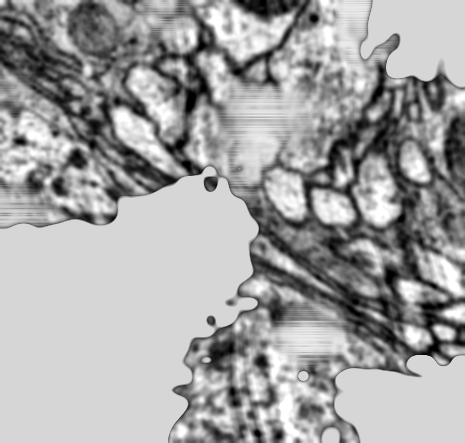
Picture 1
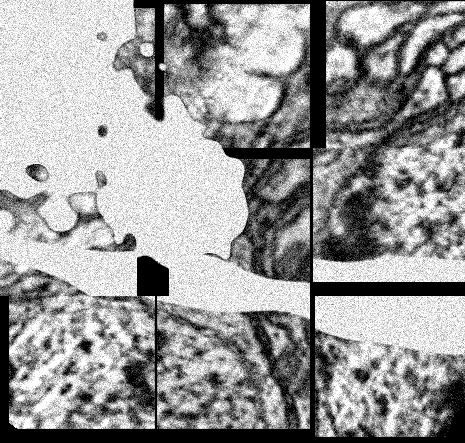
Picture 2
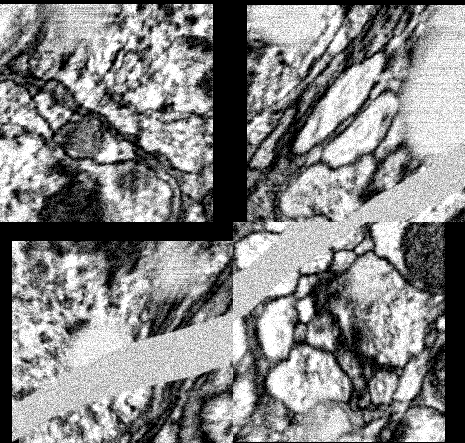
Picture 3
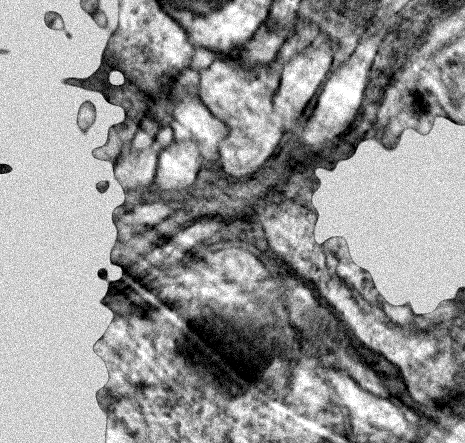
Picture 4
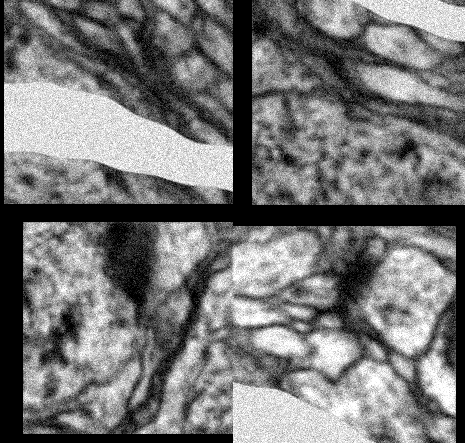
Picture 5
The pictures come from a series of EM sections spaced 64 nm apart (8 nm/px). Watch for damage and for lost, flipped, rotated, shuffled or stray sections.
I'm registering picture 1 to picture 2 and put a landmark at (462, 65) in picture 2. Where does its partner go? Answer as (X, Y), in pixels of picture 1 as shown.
(446, 348)

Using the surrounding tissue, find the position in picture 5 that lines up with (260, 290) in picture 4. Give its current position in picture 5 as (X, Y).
(172, 272)

